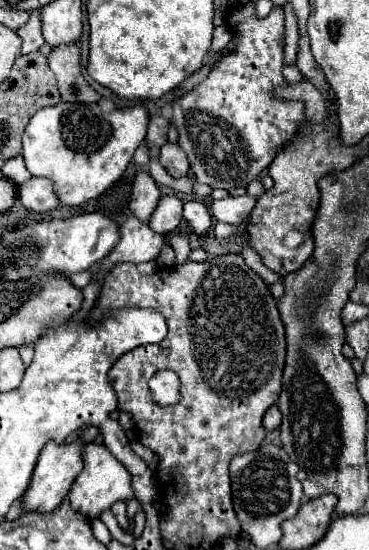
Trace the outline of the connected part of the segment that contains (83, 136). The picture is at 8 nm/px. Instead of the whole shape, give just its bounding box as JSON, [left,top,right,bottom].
[22,103,148,205]

